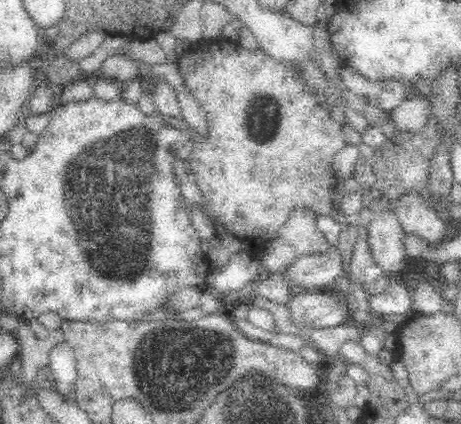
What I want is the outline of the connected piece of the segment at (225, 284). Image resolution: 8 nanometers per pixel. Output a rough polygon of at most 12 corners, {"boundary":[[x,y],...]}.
{"boundary":[[232,255],[207,276],[220,290],[239,290],[258,272],[259,258]]}

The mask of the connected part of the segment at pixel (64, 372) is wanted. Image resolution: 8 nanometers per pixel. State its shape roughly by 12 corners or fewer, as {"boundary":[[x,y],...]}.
{"boundary":[[64,340],[54,344],[47,359],[58,393],[74,387],[76,359]]}

